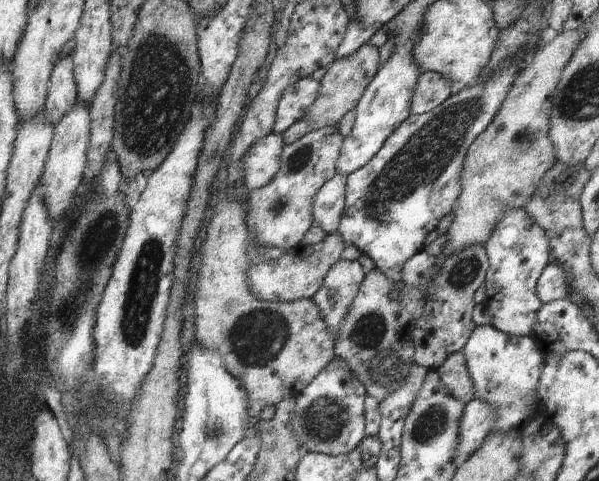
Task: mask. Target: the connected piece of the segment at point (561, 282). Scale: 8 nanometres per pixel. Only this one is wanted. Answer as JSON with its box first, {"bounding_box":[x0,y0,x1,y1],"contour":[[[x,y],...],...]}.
{"bounding_box":[535,261,573,303],"contour":[[[549,261],[537,279],[535,294],[542,303],[573,297],[565,269]]]}

